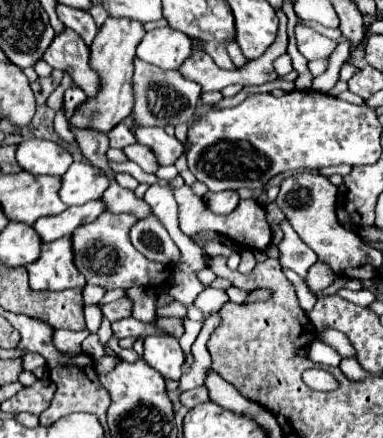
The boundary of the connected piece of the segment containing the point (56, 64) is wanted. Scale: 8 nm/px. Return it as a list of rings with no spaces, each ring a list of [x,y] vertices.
[[[63,29],[61,33],[57,33],[43,59],[53,69],[69,73],[73,83],[81,87],[87,97],[97,97],[101,81],[99,75],[89,67],[89,47],[75,31]]]

